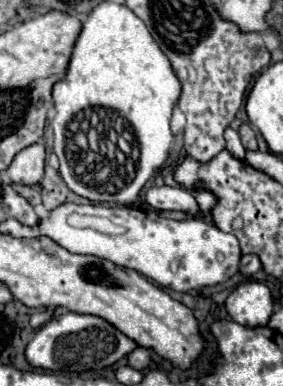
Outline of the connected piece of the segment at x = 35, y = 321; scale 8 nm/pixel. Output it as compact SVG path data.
M52 310L38 311L30 318L30 325L33 329L40 328L44 323L48 322L54 316Z

